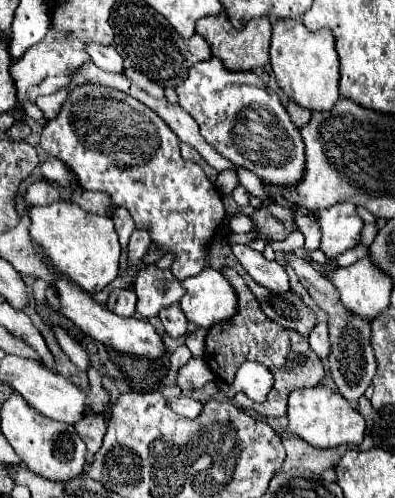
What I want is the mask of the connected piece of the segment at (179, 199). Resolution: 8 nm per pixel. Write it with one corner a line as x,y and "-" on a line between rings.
84,84
72,90
60,114
44,126
40,138
40,148
48,156
62,160
76,174
78,184
84,190
100,190
108,194
114,208
124,206
132,214
136,228
150,232
152,244
158,250
162,250
164,254
174,254
170,272
178,282
182,282
210,266
208,242
212,242
216,230
222,226
226,210
216,186
208,180
208,176
196,162
186,162
180,156
178,144
178,136
156,112
152,112
132,96
98,84

